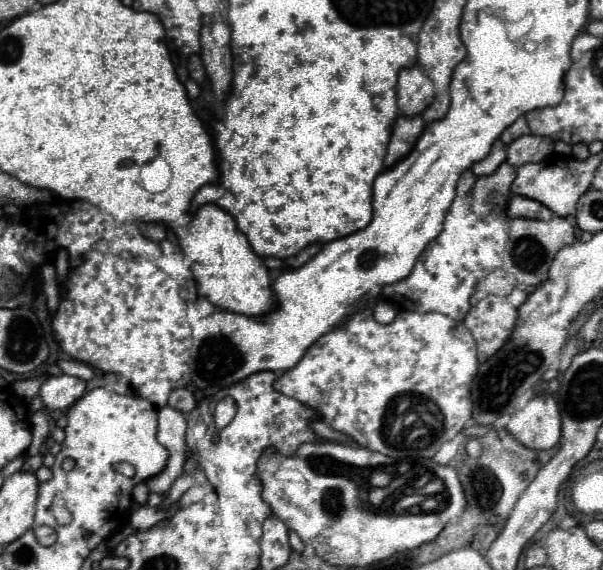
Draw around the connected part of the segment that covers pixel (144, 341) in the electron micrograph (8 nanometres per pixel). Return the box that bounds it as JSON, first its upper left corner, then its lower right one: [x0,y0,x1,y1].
[51,253,191,407]

